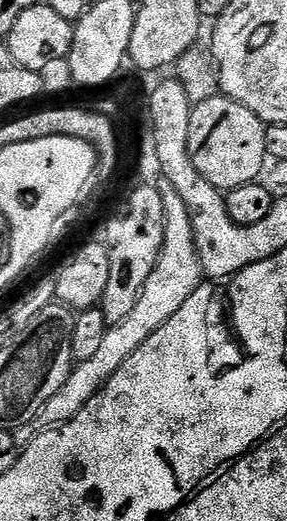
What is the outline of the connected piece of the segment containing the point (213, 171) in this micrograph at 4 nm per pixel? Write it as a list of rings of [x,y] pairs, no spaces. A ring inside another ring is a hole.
[[[218,95],[193,106],[191,115],[191,135],[189,136],[189,154],[195,171],[207,179],[214,187],[228,191],[243,187],[262,175],[261,168],[267,165],[263,135],[265,122],[258,119],[243,103],[232,101],[230,97]]]

